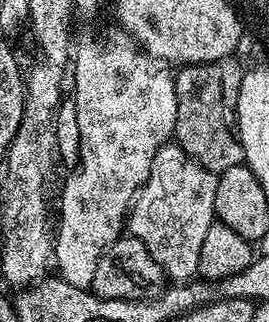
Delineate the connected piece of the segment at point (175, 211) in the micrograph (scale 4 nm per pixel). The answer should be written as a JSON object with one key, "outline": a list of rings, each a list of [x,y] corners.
{"outline":[[[166,144],[159,148],[151,172],[129,208],[127,230],[155,256],[170,279],[189,280],[197,274],[203,236],[215,221],[216,187],[217,175],[200,166],[182,146]]]}

